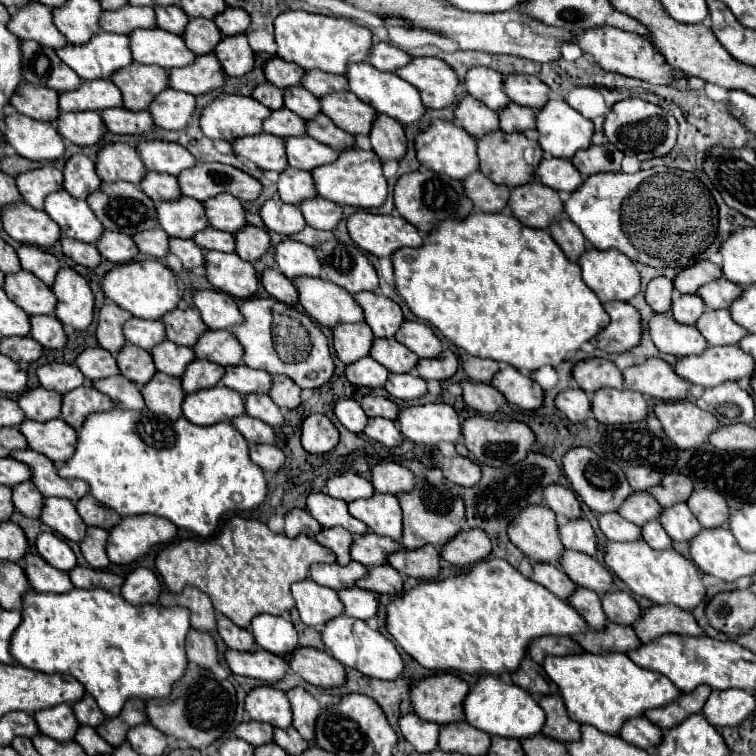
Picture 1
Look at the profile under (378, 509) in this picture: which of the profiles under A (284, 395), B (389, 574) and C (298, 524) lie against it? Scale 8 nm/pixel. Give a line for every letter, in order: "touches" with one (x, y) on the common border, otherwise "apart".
A: apart
B: apart
C: apart

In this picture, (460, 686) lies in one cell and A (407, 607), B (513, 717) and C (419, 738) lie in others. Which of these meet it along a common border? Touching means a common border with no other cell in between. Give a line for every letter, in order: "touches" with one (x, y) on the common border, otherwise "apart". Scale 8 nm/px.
A: touches (444, 672)
B: touches (461, 703)
C: touches (425, 719)

